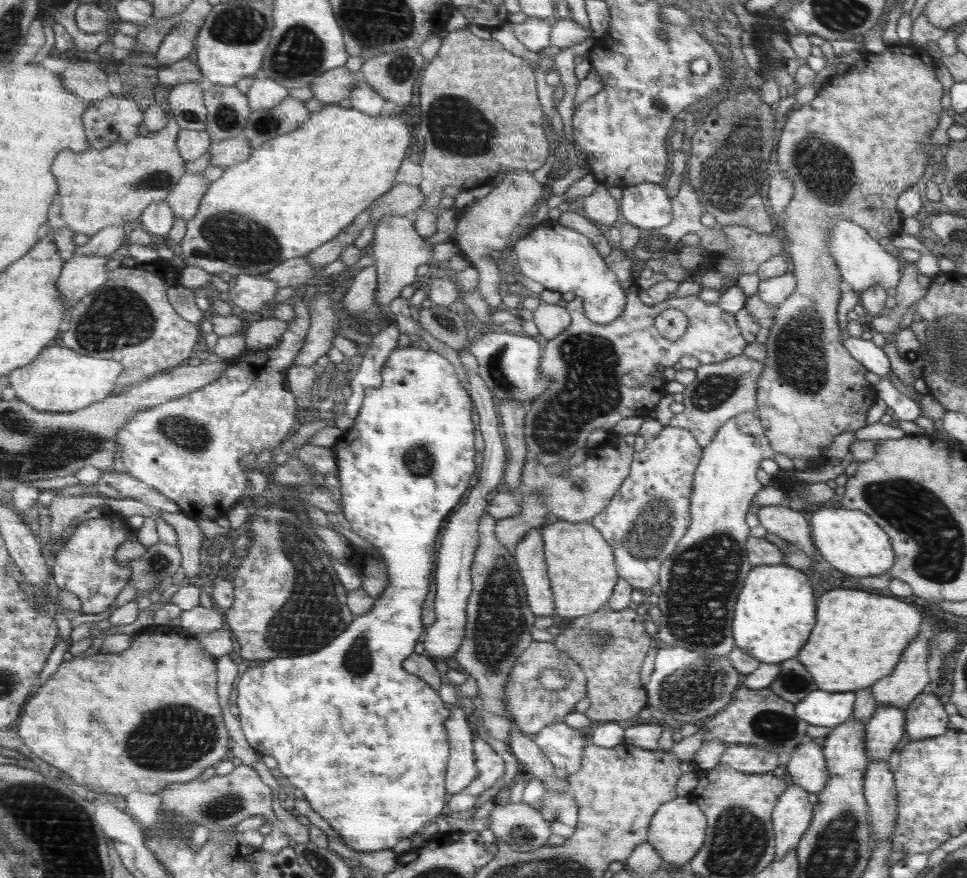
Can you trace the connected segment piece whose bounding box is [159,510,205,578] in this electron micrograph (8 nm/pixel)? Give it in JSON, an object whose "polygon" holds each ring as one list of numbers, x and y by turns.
{"polygon":[[159,510,159,518,166,524,170,523,176,531,178,537,177,549,180,552,181,577,194,577,201,570,201,560,199,550,202,541,205,539,204,533,197,525,196,520,192,520,182,514,182,512,168,512]]}

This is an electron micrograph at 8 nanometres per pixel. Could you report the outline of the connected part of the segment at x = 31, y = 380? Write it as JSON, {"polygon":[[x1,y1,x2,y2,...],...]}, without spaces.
{"polygon":[[52,346,42,349,30,365,22,366,8,374,5,383,14,386,16,399,33,406,36,410,53,413,70,413,90,407,106,396,111,396,114,382,122,373,122,366,110,360,80,354,71,348]]}

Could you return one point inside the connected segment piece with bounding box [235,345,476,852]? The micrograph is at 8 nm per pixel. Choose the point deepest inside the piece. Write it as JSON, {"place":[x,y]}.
{"place":[364,739]}

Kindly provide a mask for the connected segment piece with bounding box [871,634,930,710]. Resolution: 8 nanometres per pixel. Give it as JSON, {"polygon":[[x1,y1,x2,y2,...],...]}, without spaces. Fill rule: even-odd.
{"polygon":[[918,634,906,646,894,672,871,686,877,706,898,707,906,710,930,682,926,660,929,656,930,638]]}

